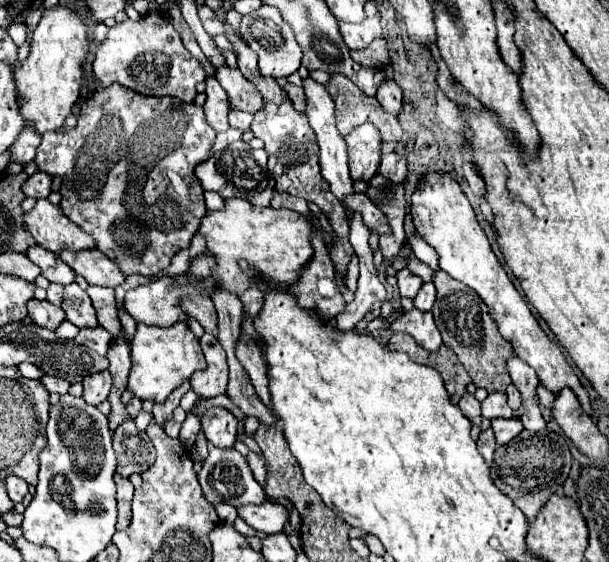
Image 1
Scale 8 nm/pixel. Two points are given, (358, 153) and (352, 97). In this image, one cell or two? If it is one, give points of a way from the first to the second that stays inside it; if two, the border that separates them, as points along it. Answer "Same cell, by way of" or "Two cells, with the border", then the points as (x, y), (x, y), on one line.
Two cells, with the border (344, 137), (352, 129), (369, 121), (380, 130), (384, 141)

